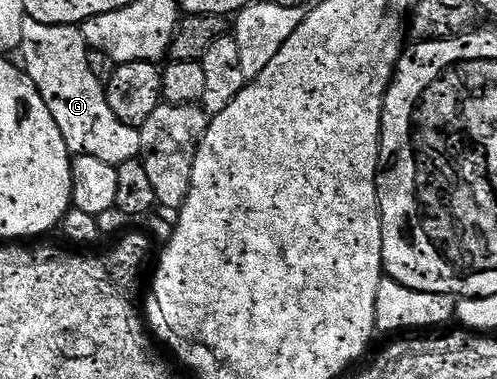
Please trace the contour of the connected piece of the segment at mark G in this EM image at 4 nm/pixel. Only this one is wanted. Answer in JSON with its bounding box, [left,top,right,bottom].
[18,18,140,166]

